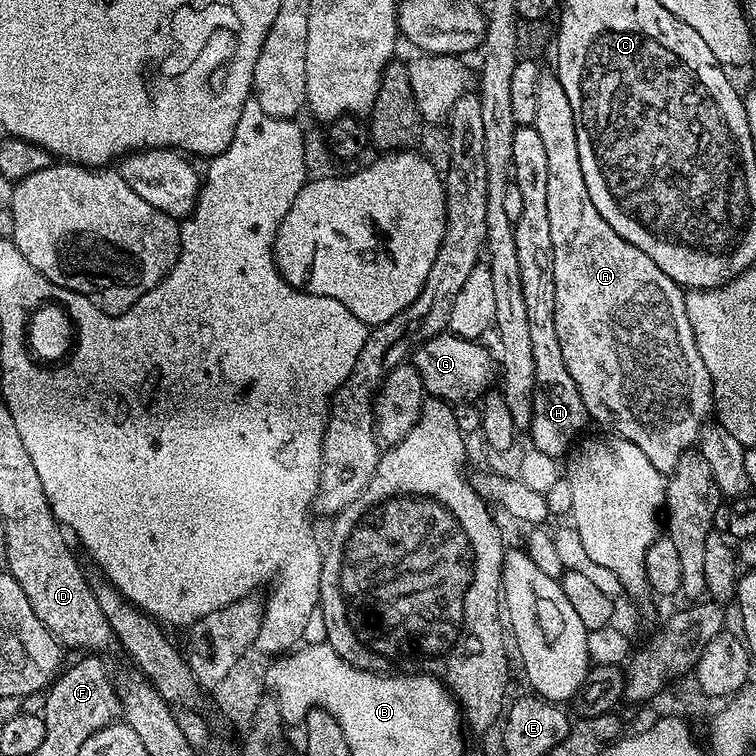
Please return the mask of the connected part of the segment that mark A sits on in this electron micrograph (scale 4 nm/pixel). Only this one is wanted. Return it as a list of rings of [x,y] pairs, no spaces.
[[[544,70],[540,73],[538,86],[538,111],[534,113],[531,127],[538,130],[546,150],[546,206],[550,217],[550,242],[554,246],[554,330],[558,334],[558,346],[562,346],[562,362],[574,378],[574,386],[578,386],[578,394],[586,406],[589,417],[601,424],[601,429],[626,438],[650,458],[650,462],[659,472],[670,474],[678,466],[685,452],[699,441],[701,431],[709,423],[714,412],[712,402],[712,379],[706,370],[706,362],[702,362],[702,354],[698,354],[698,342],[694,342],[694,330],[690,326],[690,318],[686,318],[685,289],[675,284],[647,254],[642,254],[638,246],[630,246],[626,238],[618,238],[618,233],[598,214],[597,207],[590,200],[590,190],[586,190],[586,178],[582,174],[582,162],[578,162],[578,130],[574,126],[574,110],[570,106],[570,98],[566,98],[566,90],[562,90],[562,82],[555,71]]]

